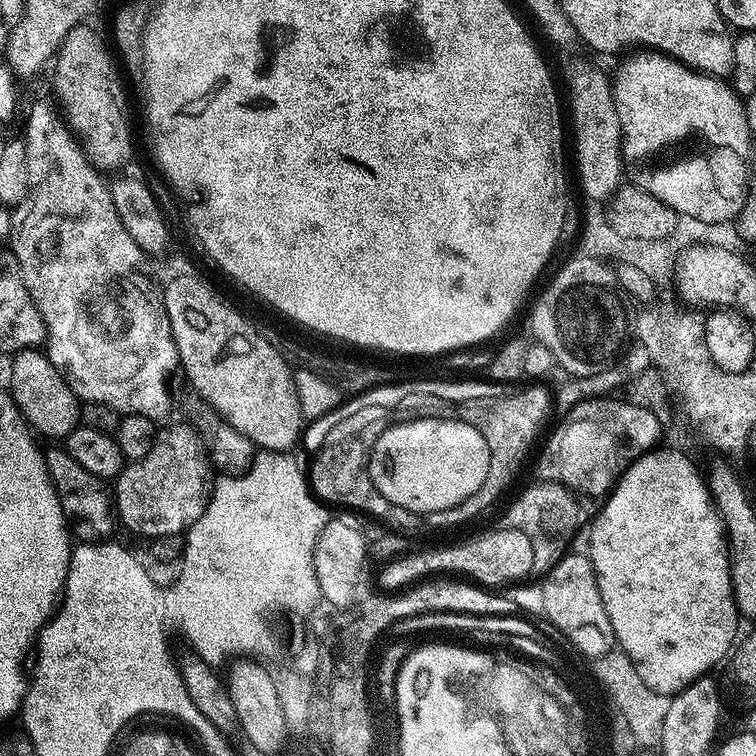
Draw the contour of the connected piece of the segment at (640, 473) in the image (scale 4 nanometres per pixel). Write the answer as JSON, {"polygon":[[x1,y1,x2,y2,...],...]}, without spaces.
{"polygon":[[651,450,641,456,640,459,634,461,634,463,624,472,620,480,617,481,614,488,612,488,610,495,603,501,604,509,597,514,592,520,592,529,588,532,588,549,586,549,586,555,589,560,592,561,594,566,594,574,596,575,596,581,598,582,598,590,602,594,602,606,606,606,606,618,610,618,610,626,614,626,614,634,616,635,616,642,619,651,624,651,623,655,627,659,632,660,634,666,637,668,638,674,641,676,641,682,645,683,650,690,657,692,658,694,666,695,669,697,675,696,683,688,690,686,696,679,701,679,703,676,709,675,713,670,712,667,715,664,725,663,726,657,733,651,734,645,738,640,738,631,736,632,736,620,738,621,738,613,736,611,736,603,732,597,732,583,730,582,730,562,728,561,728,550,726,547,726,537,724,534,724,522,720,519,720,514,716,510,715,504,712,502,712,494,708,491,708,486,705,477,698,469,692,465,692,460,688,456,683,456,680,452,660,452,661,450]]}

